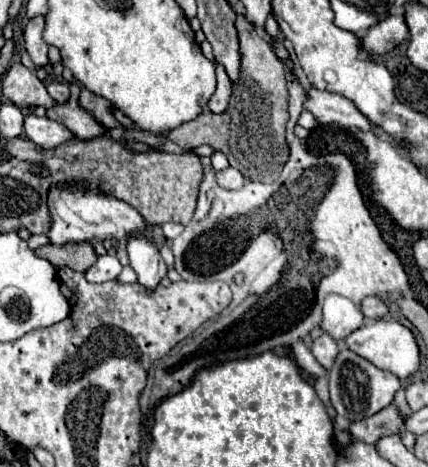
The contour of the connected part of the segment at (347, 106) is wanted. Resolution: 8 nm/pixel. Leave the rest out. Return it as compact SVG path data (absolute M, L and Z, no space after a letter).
M309 87L305 109L309 109L321 123L337 123L341 127L377 131L377 127L373 127L349 99L329 91L319 91L315 87Z

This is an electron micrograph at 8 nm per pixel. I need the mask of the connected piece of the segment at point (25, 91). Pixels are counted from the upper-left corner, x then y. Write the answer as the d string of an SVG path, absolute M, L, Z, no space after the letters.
M15 63L1 79L3 95L17 107L53 107L56 102L45 91L45 85L37 79L35 71L21 63Z

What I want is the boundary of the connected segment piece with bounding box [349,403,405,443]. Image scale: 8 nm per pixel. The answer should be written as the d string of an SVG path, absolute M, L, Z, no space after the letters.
M391 403L385 409L381 409L379 413L371 415L371 417L365 417L357 423L351 423L349 433L357 441L377 443L381 437L399 433L403 429L403 423L405 423L405 415L401 415L397 405Z

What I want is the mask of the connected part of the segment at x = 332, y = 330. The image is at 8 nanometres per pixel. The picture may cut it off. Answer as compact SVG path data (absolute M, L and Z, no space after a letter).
M327 295L323 303L323 321L321 329L329 333L335 341L343 341L351 331L363 325L361 309L341 295Z

